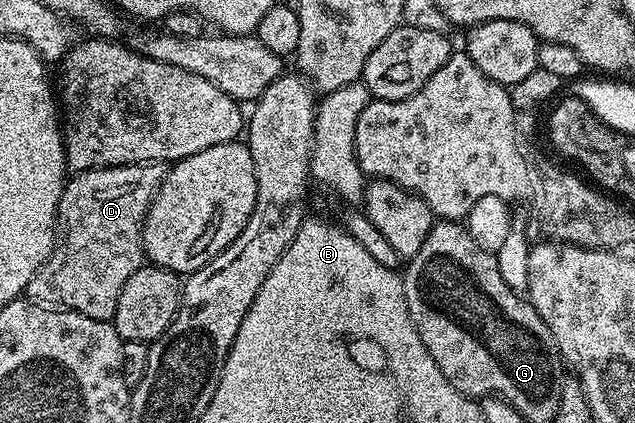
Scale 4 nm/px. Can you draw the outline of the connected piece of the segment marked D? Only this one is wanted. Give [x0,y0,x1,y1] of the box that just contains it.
[26,164,165,322]

